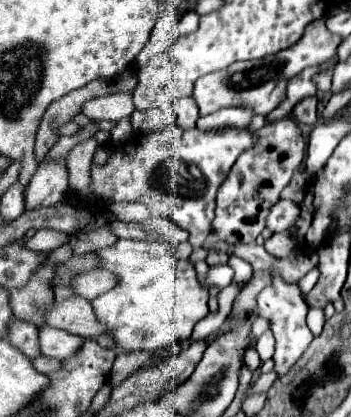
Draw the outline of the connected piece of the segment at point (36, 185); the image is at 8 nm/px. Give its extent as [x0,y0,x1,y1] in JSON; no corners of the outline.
[24,161,68,209]

